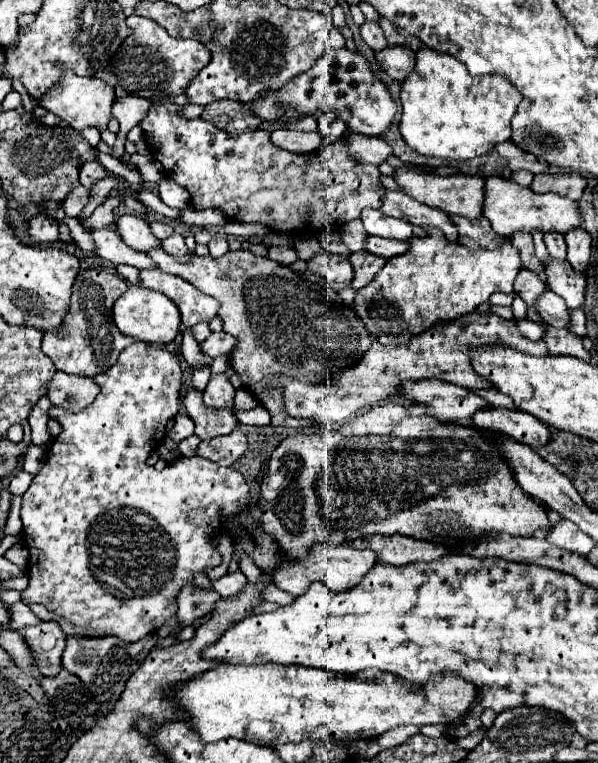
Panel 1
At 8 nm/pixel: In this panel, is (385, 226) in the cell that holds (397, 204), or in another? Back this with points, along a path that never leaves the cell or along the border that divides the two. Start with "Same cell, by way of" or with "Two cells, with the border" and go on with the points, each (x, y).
Two cells, with the border (380, 208), (386, 216), (391, 216), (392, 218), (405, 220), (410, 224), (415, 224), (417, 227), (422, 227), (426, 230)

